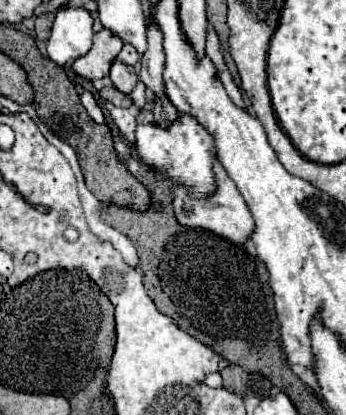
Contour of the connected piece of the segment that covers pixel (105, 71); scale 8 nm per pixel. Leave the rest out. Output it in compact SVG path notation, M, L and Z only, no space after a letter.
M101 29L99 33L95 33L93 37L93 47L87 55L79 57L73 63L73 71L89 81L95 79L103 79L109 75L111 63L117 59L117 55L121 53L123 41L117 39L111 31Z

